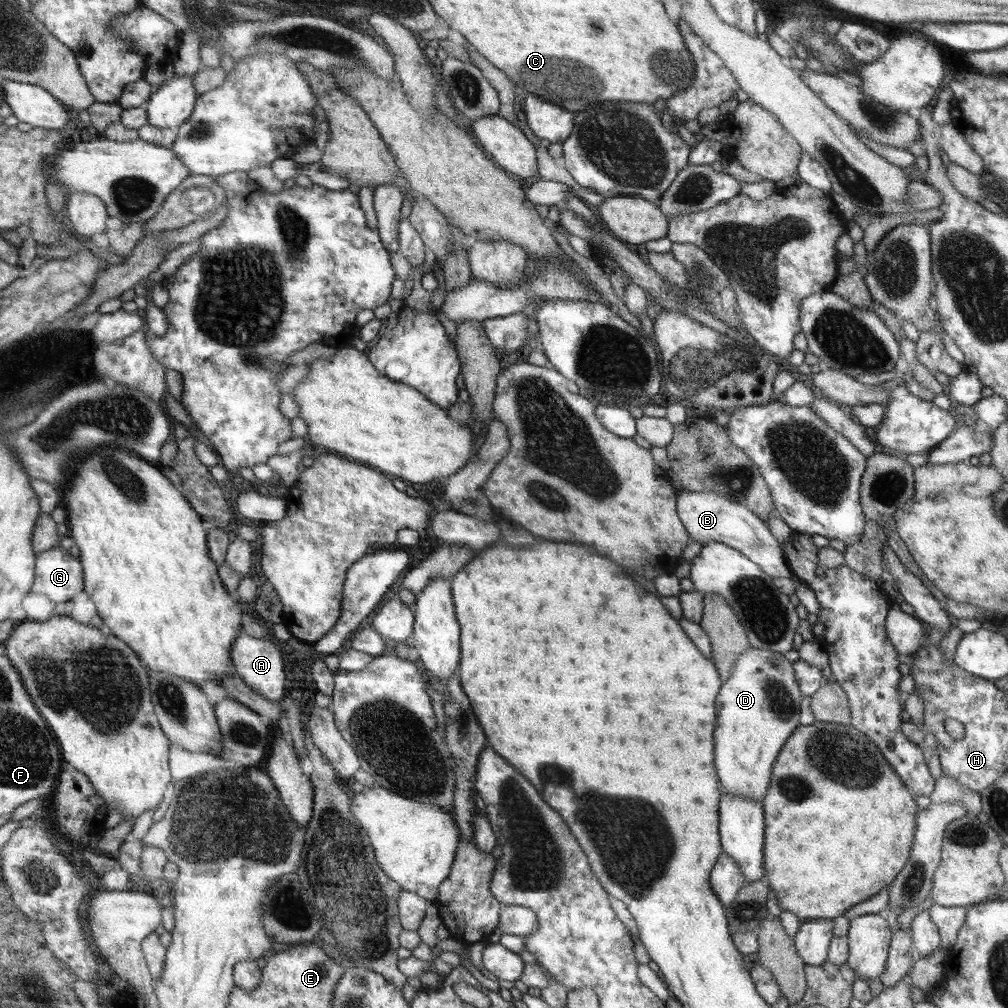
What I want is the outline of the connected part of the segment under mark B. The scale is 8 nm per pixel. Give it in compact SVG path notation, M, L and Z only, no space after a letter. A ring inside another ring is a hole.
M706 490L706 492L680 492L678 496L678 516L687 527L693 541L705 545L710 541L727 543L747 555L772 578L792 578L792 569L788 566L780 543L770 531L766 521L758 518L748 506L728 500L726 496Z

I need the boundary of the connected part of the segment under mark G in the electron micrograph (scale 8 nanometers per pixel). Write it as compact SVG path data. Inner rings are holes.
M59 545L50 550L36 553L35 574L37 577L31 586L31 592L46 595L56 604L68 602L74 594L84 590L83 563L80 562L79 557L73 556Z

